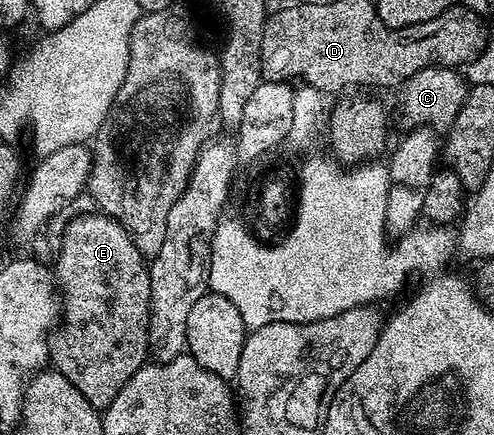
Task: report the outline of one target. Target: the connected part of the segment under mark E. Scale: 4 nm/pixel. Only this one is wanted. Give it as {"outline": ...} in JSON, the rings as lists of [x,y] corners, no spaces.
{"outline":[[[93,211],[87,216],[79,214],[73,217],[67,223],[70,225],[62,232],[62,245],[58,248],[58,268],[56,267],[56,284],[60,289],[62,309],[60,323],[50,333],[50,360],[57,372],[64,374],[64,378],[68,378],[68,382],[72,382],[72,386],[76,386],[76,390],[80,390],[80,394],[84,394],[84,398],[88,398],[91,406],[105,410],[116,398],[116,394],[120,394],[120,390],[132,378],[132,374],[139,372],[148,360],[150,352],[150,269],[147,257],[142,256],[140,250],[136,250],[128,230],[124,230],[122,223],[119,220],[113,220],[111,216],[105,215],[101,211]]]}

